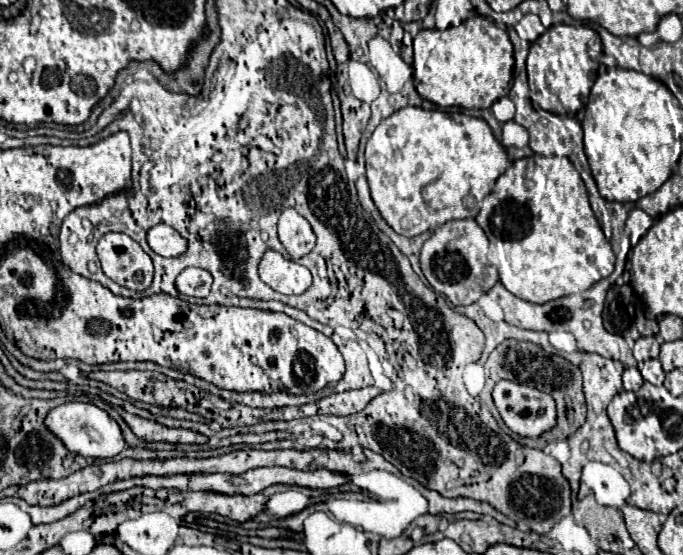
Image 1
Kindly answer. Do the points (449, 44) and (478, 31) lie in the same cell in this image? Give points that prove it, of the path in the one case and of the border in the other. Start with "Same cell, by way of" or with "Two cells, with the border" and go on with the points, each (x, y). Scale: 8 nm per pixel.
Same cell, by way of (464, 48)

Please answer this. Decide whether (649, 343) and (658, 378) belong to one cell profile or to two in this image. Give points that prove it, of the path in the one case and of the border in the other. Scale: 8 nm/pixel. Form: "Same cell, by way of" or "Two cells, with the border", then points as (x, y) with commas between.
Two cells, with the border (638, 362), (641, 362), (642, 360), (656, 359), (658, 357)

